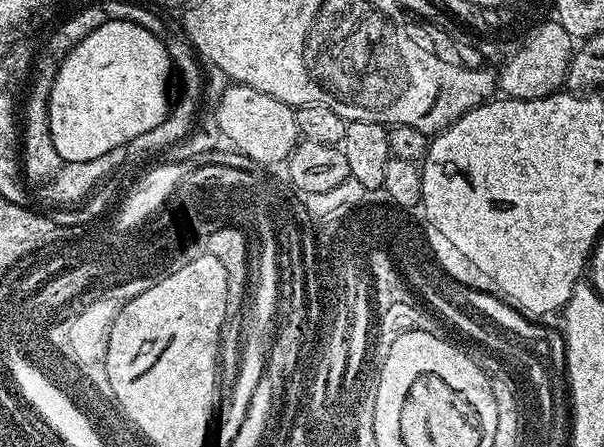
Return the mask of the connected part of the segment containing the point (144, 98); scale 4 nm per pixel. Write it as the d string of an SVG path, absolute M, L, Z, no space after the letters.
M104 19L101 20L98 28L86 32L81 42L73 47L64 57L64 61L57 71L52 94L49 97L48 130L61 162L72 162L79 165L83 161L96 161L99 156L107 153L115 154L119 150L119 145L124 145L124 147L131 146L132 141L138 135L146 135L150 131L154 131L154 127L161 125L164 122L164 118L168 116L170 108L170 97L168 101L168 73L171 74L172 72L172 61L168 58L167 44L159 41L154 35L150 35L150 31L146 31L146 27L138 27L138 23Z

